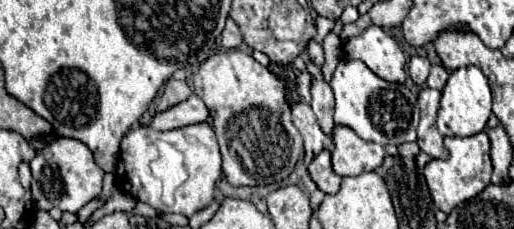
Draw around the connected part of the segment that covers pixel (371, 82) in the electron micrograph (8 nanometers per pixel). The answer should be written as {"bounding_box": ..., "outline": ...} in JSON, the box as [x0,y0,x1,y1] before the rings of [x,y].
{"bounding_box":[330,60,420,148],"outline":[[[340,60],[330,86],[336,96],[336,124],[348,126],[362,140],[384,148],[390,144],[402,146],[406,142],[416,142],[416,128],[420,122],[418,96],[404,84],[392,84],[378,78],[362,60]]]}

